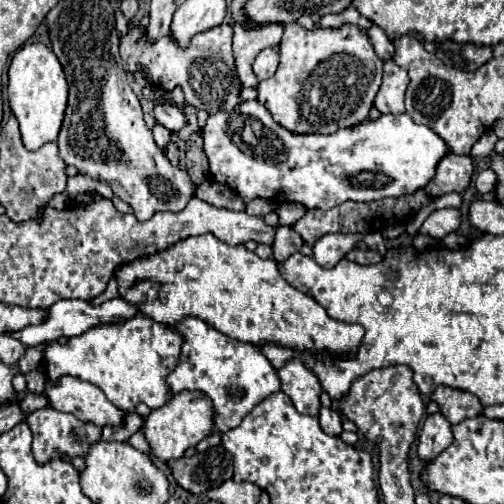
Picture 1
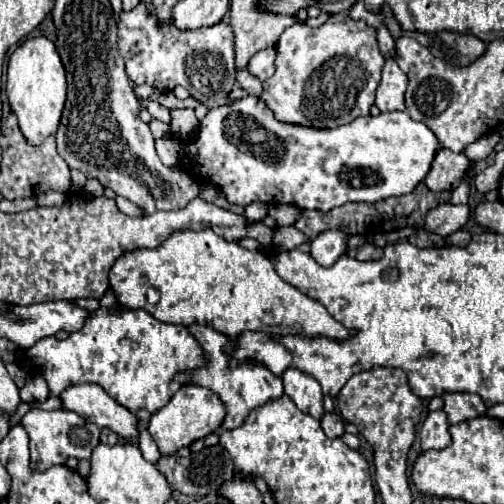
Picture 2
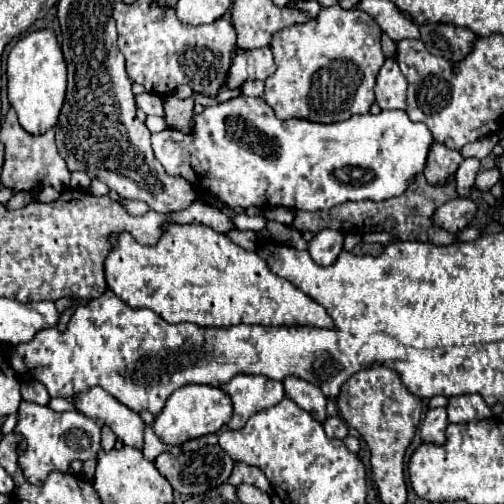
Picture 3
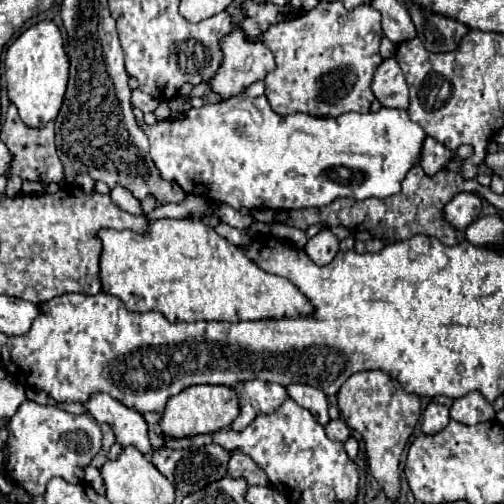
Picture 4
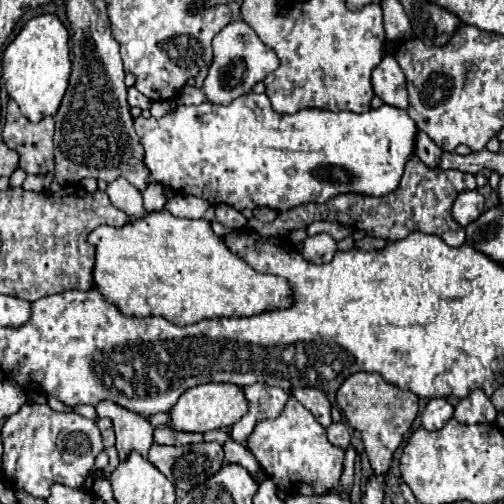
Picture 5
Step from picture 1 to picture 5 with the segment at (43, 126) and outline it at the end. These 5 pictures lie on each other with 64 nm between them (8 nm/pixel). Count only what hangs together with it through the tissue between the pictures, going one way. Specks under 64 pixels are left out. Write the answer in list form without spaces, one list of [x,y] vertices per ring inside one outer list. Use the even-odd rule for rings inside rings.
[[[52,14],[32,18],[20,34],[8,44],[2,56],[2,80],[10,98],[20,106],[20,112],[30,122],[40,122],[46,116],[54,116],[60,108],[62,96],[68,86],[72,64],[68,50],[68,30]]]

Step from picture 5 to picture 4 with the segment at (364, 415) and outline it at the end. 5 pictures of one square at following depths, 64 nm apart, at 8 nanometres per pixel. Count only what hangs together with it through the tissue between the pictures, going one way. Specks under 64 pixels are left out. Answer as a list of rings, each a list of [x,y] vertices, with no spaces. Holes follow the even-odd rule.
[[[382,370],[352,374],[338,392],[338,408],[352,430],[358,430],[366,442],[368,466],[386,498],[400,498],[400,456],[420,418],[420,398],[404,392],[398,380]]]

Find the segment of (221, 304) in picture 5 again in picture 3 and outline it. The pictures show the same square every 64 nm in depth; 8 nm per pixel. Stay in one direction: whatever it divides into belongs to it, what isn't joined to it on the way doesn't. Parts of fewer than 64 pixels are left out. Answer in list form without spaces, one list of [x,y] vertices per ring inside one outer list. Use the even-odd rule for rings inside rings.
[[[168,224],[156,246],[138,244],[128,234],[112,236],[112,246],[114,250],[104,262],[108,288],[112,288],[112,292],[130,308],[148,308],[170,324],[192,322],[202,328],[232,328],[242,322],[270,328],[278,326],[314,326],[328,330],[336,328],[324,306],[308,298],[288,280],[272,274],[264,258],[260,258],[256,252],[240,248],[228,236],[218,234],[208,226]]]

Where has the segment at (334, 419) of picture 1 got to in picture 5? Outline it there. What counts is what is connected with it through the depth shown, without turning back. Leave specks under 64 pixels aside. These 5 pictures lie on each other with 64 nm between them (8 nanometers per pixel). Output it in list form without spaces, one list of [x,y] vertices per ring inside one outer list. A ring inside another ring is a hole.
[[[332,422],[328,428],[326,428],[326,432],[328,432],[328,440],[332,442],[332,444],[336,444],[336,446],[340,446],[340,448],[348,448],[348,444],[350,444],[350,430],[348,430],[348,426],[344,424],[344,422]]]

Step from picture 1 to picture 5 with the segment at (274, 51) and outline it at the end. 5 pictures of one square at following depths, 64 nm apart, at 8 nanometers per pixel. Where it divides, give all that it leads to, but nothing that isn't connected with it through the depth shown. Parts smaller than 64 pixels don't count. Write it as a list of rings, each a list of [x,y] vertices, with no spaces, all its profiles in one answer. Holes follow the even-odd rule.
[[[244,20],[230,22],[228,28],[222,28],[216,34],[212,46],[216,56],[208,68],[208,78],[204,80],[204,94],[214,104],[228,104],[234,98],[248,94],[256,82],[262,82],[278,68],[278,56],[274,50],[268,48]]]

